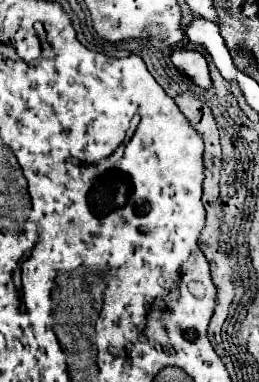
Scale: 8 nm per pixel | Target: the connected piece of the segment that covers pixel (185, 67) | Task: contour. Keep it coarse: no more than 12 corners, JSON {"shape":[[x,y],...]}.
{"shape":[[174,50],[172,64],[200,88],[210,88],[206,58],[196,50]]}

